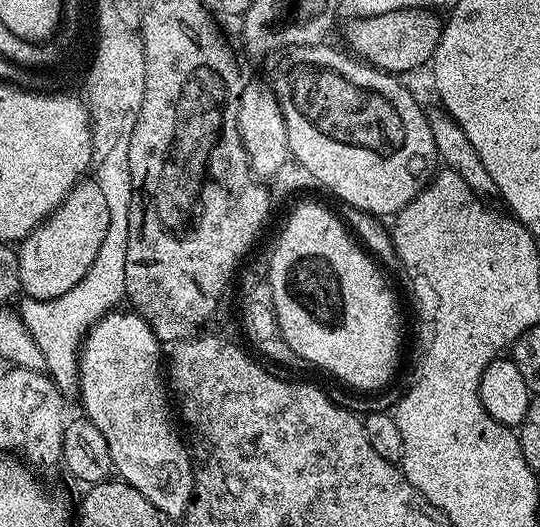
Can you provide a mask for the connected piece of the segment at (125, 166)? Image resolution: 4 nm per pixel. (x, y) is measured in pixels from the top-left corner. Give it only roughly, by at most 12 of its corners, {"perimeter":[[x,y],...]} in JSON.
{"perimeter":[[131,128],[94,165],[110,211],[90,271],[66,295],[18,312],[65,398],[80,347],[125,300]]}

